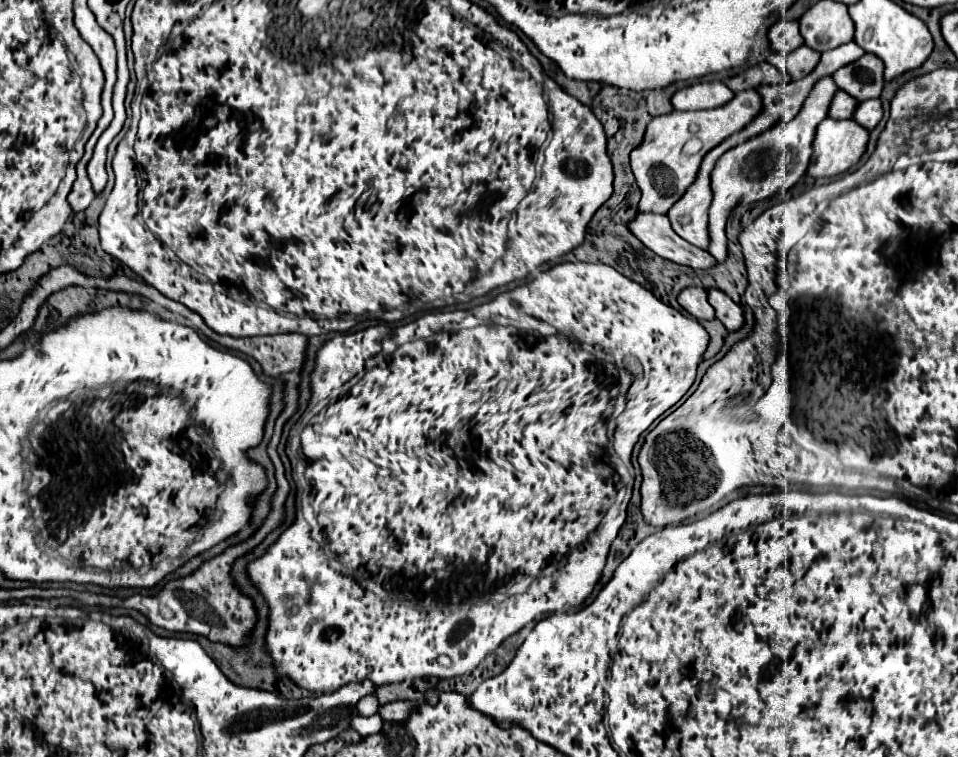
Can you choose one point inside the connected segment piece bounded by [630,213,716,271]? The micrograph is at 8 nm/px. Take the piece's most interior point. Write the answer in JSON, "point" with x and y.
{"point":[654,231]}

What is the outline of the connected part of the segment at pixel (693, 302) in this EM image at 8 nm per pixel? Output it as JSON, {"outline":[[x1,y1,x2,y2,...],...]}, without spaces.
{"outline":[[688,287,678,295,680,307,694,319,714,319,714,309,708,305,706,291,702,287]]}

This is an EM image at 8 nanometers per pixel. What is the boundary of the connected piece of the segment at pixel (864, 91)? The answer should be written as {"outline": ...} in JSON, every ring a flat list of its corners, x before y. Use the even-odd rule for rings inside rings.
{"outline":[[872,53,838,69,834,73,836,85,858,101,876,99,884,89,884,63]]}

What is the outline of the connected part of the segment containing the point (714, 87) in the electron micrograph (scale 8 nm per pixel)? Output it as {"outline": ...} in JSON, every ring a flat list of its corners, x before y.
{"outline":[[712,81,680,89,672,97,672,105,676,111,704,111,724,107,730,99,734,99,734,91,730,91,720,81]]}

